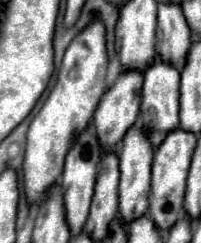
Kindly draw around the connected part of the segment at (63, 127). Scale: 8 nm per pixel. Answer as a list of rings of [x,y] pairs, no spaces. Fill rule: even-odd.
[[[100,19],[88,23],[68,45],[62,65],[58,69],[58,79],[48,99],[44,101],[38,115],[28,127],[26,159],[24,159],[24,189],[30,203],[58,181],[64,169],[64,157],[72,139],[88,125],[96,111],[100,95],[106,91],[106,27]]]

